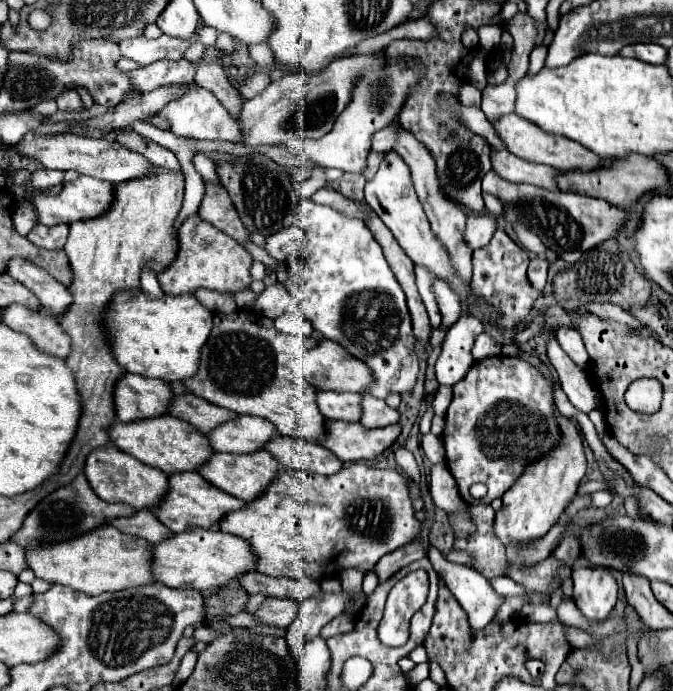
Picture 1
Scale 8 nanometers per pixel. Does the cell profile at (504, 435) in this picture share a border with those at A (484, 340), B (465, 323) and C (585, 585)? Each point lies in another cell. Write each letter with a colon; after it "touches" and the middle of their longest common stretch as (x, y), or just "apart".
A: touches (487, 356)
B: touches (464, 375)
C: apart

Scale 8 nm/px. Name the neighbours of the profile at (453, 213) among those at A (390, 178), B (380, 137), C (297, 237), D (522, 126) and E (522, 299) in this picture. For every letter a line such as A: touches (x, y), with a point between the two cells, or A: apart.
A: touches (427, 218)
B: touches (394, 137)
C: apart
D: apart
E: touches (472, 268)

